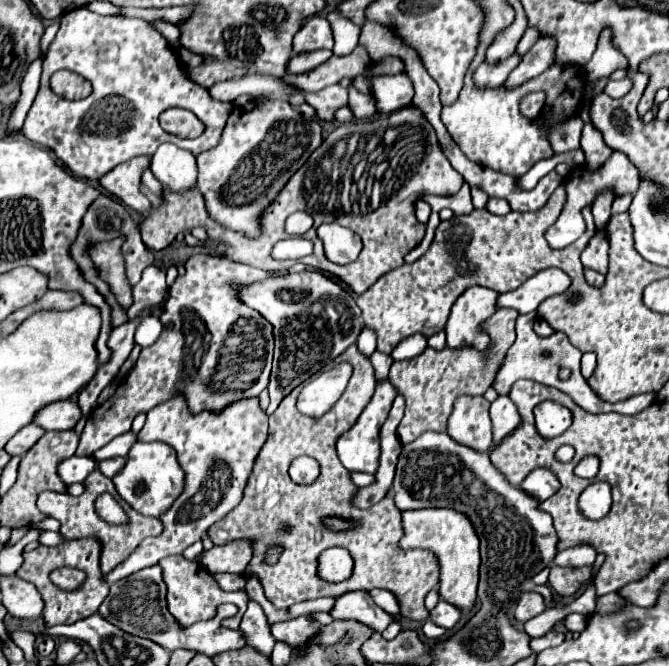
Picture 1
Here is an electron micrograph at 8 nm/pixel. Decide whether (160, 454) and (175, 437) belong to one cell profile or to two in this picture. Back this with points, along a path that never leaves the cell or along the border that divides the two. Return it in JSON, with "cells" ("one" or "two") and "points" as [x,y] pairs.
{"cells":"two","points":[[138,440],[143,442],[161,441],[173,447],[177,453],[180,467],[184,470],[184,486]]}

